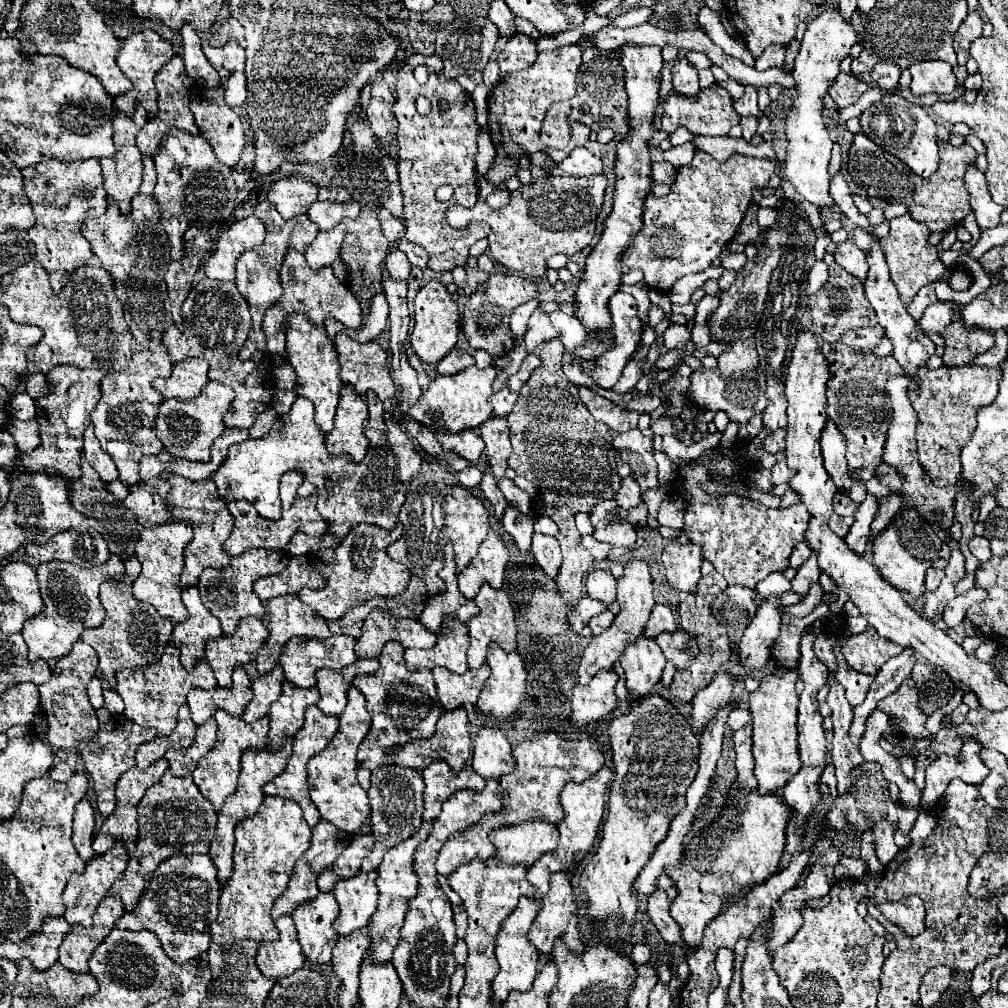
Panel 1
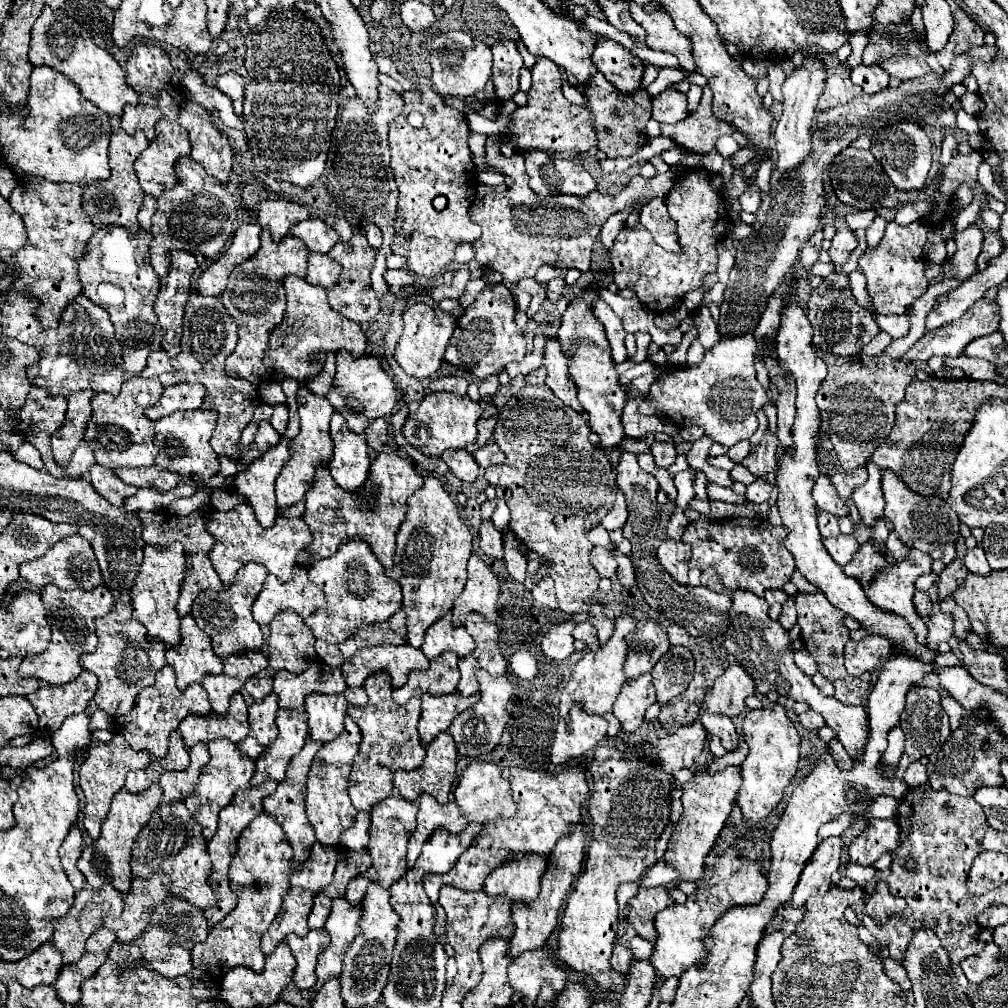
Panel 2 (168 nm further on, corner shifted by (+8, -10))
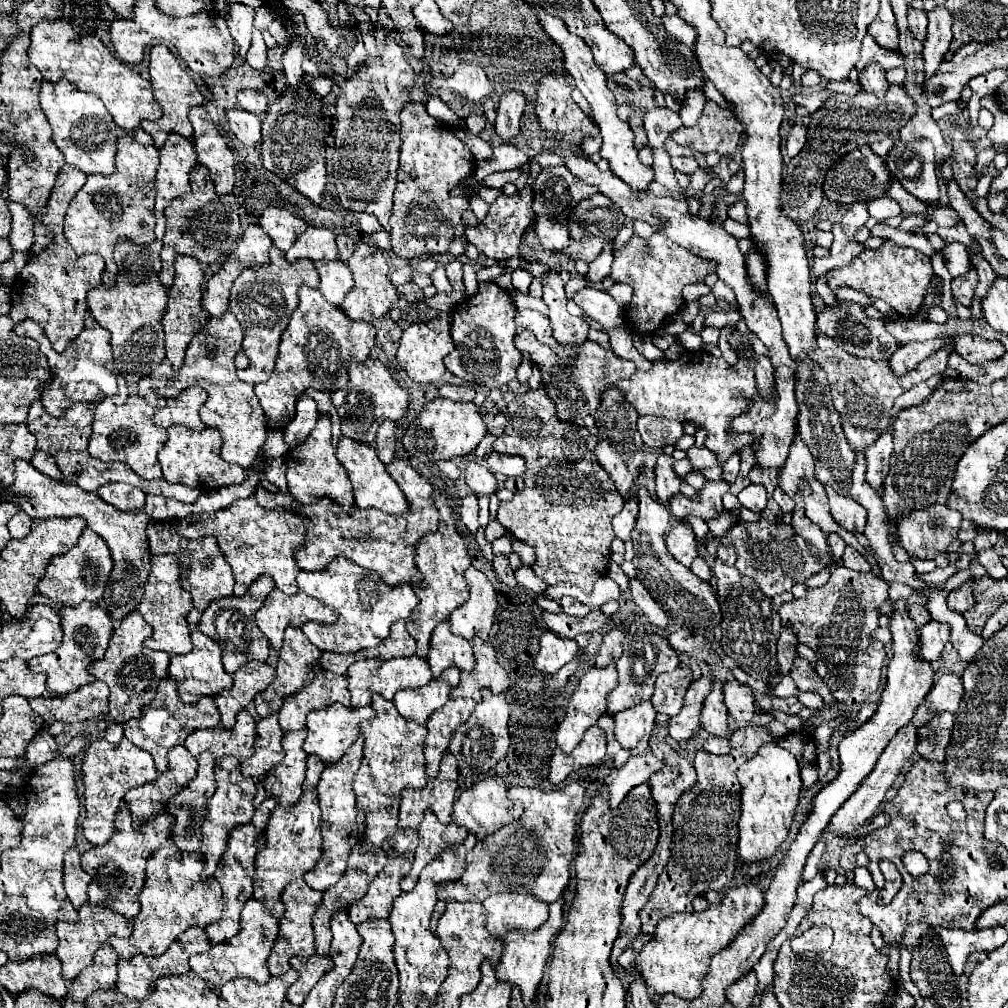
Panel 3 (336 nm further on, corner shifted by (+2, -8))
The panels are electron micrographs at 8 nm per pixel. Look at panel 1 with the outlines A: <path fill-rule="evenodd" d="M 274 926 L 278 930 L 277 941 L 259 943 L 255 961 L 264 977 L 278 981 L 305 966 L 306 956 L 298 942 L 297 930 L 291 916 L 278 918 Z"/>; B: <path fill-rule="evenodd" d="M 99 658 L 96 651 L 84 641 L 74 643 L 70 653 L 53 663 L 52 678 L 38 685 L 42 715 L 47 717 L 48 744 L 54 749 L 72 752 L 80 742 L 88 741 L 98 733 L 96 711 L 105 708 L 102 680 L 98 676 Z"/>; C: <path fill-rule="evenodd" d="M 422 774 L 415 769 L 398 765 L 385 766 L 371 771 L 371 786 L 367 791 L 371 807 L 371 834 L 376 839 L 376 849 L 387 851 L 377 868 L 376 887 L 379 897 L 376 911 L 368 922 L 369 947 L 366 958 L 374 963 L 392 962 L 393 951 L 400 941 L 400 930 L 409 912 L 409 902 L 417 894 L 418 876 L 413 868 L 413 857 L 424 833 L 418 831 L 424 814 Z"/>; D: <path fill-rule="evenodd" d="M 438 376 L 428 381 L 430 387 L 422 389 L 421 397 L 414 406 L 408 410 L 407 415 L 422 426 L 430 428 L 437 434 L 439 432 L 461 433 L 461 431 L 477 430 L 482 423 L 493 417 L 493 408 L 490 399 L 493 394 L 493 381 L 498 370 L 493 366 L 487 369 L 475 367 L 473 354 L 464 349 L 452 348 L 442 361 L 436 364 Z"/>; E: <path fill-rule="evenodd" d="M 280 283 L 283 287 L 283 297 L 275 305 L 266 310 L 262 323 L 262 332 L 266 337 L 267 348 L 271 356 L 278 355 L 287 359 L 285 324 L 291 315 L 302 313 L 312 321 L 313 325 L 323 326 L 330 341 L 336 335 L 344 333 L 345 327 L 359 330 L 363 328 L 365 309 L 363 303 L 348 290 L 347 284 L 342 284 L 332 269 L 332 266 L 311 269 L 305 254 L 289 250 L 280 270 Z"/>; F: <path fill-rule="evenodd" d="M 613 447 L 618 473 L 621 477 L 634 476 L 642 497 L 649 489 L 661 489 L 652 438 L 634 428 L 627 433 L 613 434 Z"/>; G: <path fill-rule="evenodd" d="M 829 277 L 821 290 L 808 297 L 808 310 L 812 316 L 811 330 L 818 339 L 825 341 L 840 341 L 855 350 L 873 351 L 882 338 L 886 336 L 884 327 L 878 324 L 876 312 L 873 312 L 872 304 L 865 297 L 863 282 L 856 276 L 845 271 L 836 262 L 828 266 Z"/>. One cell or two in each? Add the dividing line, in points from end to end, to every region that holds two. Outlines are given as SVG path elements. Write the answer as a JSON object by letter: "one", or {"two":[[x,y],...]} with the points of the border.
{"A":"one","B":{"two":[[97,675],[88,682],[86,688],[87,701],[95,711]]},"C":{"two":[[417,831],[392,846],[387,852]]},"D":{"two":[[474,366],[468,366],[450,375],[438,374]]},"E":{"two":[[324,325],[331,317],[345,326]]},"F":"one","G":{"two":[[877,324],[848,330],[841,337]]}}

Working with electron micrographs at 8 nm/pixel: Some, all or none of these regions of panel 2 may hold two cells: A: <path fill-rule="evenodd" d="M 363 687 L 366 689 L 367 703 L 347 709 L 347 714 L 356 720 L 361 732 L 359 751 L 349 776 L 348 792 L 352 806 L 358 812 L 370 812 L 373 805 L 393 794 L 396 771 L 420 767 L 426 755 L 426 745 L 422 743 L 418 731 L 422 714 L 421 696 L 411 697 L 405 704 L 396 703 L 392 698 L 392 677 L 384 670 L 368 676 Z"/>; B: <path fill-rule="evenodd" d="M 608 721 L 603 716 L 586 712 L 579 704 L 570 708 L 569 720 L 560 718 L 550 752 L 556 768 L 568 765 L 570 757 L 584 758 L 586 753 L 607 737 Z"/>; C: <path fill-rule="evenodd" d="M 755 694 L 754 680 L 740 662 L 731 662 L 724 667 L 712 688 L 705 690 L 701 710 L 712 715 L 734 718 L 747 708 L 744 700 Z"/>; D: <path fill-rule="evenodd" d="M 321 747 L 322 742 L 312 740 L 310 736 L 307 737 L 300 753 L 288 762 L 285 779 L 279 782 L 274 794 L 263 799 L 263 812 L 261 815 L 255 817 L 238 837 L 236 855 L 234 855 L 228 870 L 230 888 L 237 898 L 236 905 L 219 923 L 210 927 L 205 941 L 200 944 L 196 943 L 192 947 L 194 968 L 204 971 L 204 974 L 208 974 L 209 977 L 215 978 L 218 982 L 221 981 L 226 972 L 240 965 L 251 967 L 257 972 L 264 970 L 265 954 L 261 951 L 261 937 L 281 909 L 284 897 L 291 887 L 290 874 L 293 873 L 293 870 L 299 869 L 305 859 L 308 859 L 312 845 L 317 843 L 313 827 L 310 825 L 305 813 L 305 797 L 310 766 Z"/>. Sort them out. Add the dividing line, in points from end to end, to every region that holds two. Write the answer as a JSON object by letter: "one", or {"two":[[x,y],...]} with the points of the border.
{"A":"one","B":"one","C":"one","D":{"two":[[263,812],[270,814],[286,834],[287,840],[291,844],[293,869]]}}

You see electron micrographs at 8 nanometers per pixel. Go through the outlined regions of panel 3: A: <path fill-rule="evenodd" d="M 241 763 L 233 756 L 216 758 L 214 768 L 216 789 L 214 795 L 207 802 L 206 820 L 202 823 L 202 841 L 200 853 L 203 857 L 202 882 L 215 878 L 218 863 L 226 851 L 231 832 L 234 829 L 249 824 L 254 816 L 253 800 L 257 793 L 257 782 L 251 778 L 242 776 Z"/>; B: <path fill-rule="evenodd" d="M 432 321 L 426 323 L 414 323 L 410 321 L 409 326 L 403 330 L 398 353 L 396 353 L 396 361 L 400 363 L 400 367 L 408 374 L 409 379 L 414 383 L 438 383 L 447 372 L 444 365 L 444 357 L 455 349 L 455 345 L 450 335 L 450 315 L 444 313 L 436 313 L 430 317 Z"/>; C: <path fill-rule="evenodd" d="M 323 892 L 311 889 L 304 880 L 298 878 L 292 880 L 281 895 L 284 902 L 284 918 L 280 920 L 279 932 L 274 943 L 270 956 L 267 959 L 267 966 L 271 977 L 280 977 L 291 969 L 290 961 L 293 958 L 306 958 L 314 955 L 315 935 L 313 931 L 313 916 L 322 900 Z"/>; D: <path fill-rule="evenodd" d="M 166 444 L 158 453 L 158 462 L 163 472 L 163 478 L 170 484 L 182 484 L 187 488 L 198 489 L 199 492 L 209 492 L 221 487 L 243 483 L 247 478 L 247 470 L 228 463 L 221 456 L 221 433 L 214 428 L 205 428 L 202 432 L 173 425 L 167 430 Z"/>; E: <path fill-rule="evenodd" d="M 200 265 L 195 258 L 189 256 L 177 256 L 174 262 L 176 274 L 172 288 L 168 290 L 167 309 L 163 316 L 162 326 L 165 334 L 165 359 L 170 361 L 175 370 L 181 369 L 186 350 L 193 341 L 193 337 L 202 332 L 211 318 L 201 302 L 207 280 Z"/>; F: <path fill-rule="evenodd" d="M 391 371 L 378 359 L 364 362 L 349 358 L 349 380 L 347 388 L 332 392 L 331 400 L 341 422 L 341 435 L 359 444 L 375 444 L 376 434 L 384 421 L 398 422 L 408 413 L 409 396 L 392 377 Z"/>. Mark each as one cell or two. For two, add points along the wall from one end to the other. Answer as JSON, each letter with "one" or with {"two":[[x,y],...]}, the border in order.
{"A":"one","B":"one","C":"one","D":"one","E":"one","F":"one"}

